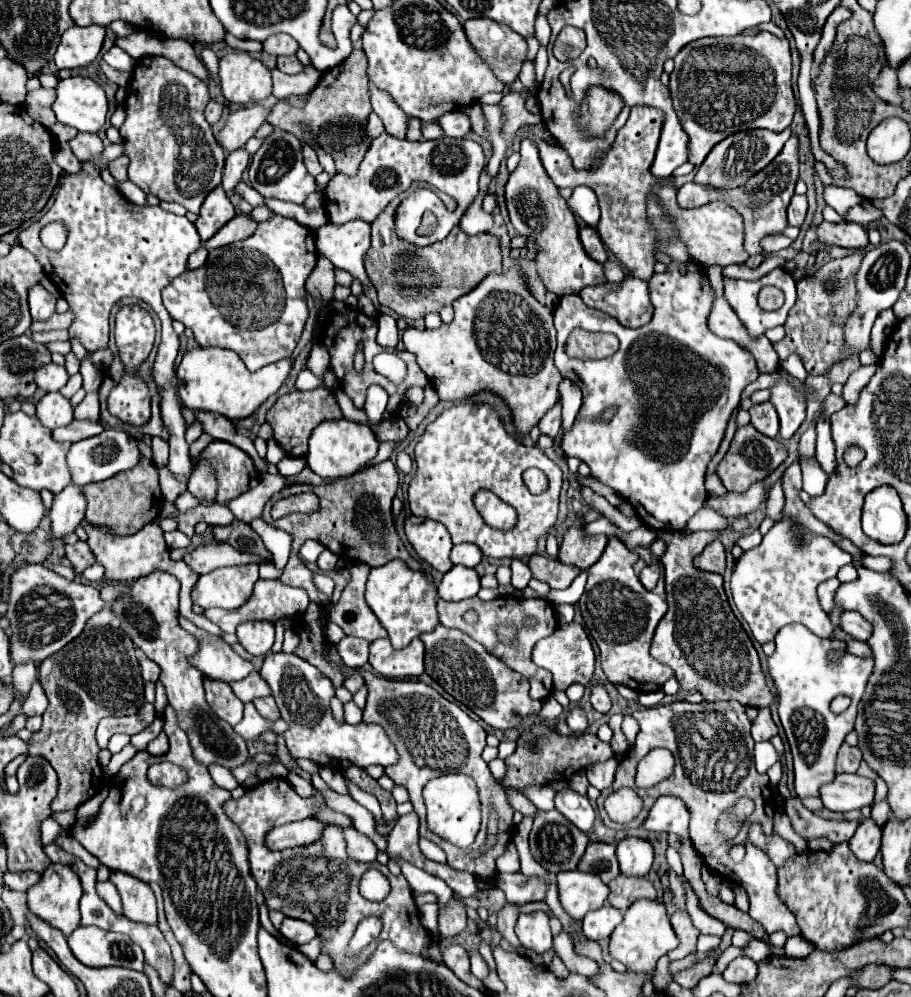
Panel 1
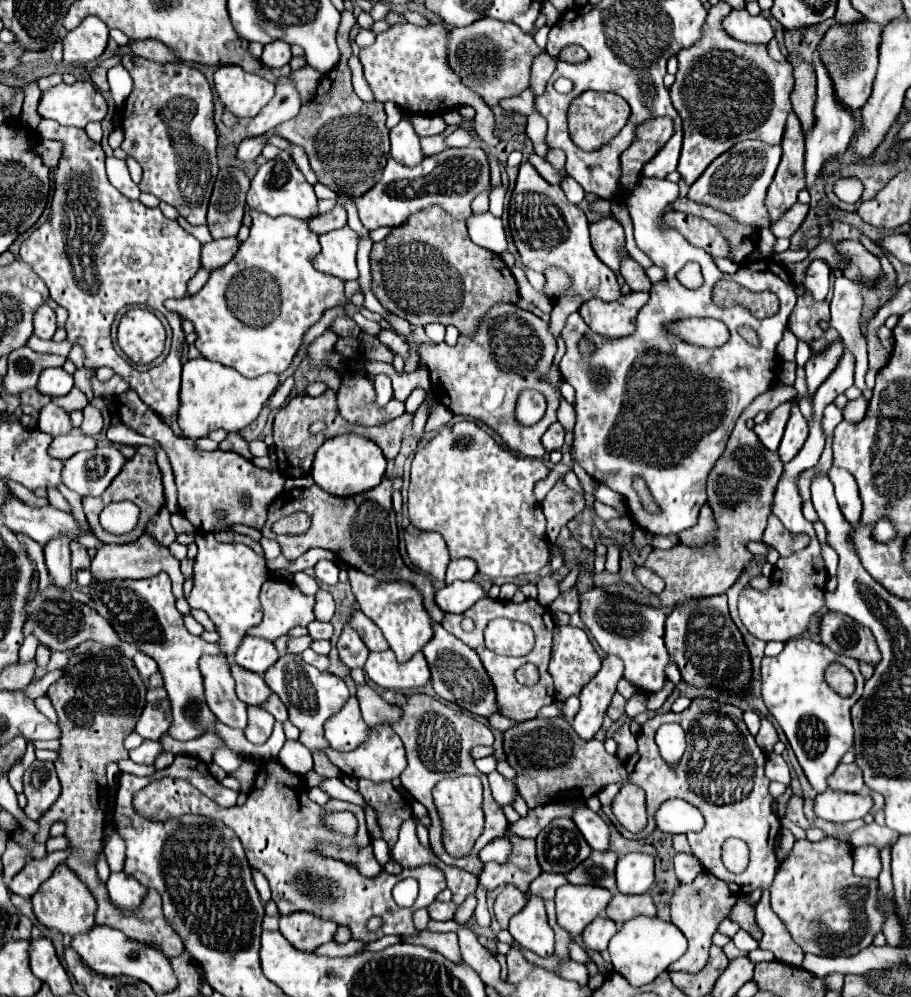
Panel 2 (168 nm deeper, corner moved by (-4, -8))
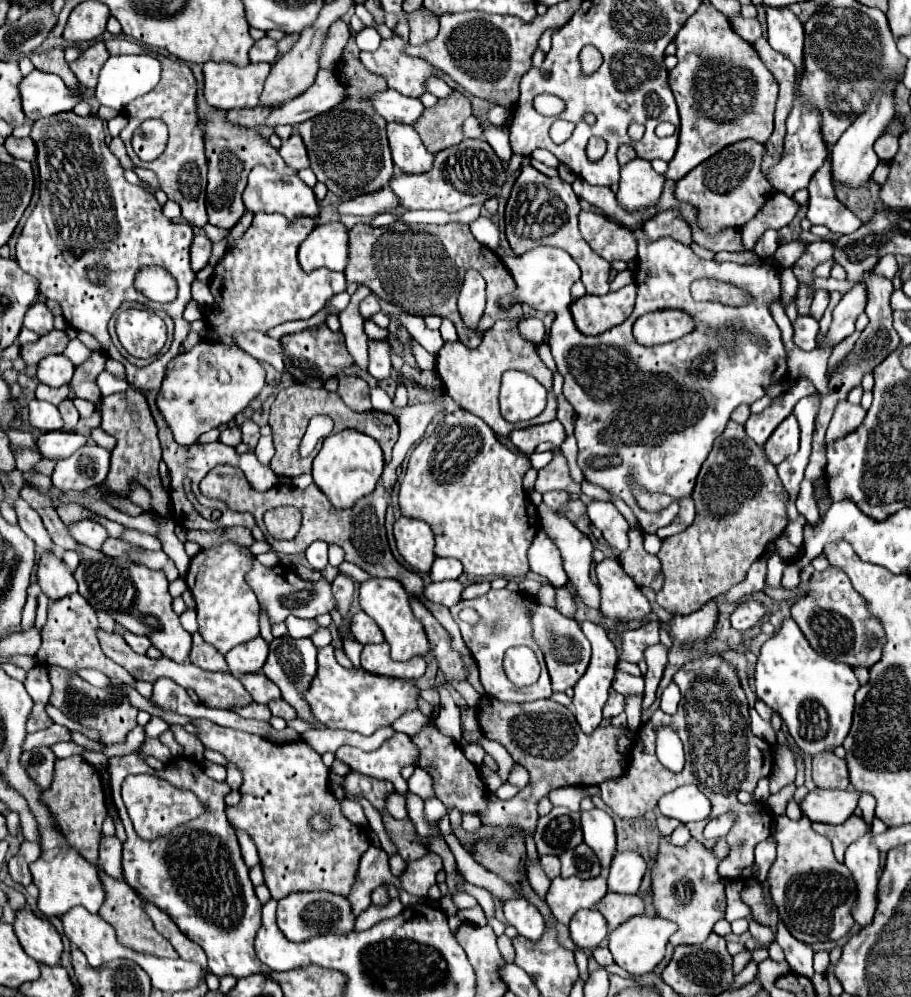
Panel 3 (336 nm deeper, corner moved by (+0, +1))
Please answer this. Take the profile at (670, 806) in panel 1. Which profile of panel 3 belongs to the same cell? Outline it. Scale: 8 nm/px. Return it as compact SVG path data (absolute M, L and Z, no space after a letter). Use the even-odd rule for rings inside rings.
M684 785L664 795L658 803L658 811L666 817L674 817L682 823L690 823L690 821L706 819L710 815L710 801L698 787Z

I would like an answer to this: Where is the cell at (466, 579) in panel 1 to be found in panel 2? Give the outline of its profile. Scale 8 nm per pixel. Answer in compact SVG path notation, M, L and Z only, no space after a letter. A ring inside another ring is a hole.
M456 580L456 582L444 586L442 590L436 592L436 604L442 608L442 612L462 614L486 596L488 596L488 592L478 582L474 582L474 580Z

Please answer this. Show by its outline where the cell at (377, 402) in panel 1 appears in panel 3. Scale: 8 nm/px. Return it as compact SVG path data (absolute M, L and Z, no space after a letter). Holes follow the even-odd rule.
M390 339L368 341L368 373L376 381L384 381L392 373L392 345Z

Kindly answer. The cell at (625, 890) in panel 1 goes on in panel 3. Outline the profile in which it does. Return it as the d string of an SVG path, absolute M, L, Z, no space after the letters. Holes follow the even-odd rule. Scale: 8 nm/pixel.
M608 891L602 901L596 905L596 909L604 915L610 929L616 929L618 925L626 923L634 915L644 913L644 903L638 895L618 895Z

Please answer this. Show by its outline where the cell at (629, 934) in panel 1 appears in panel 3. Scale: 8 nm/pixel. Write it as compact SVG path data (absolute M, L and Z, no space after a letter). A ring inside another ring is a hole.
M636 915L634 919L630 919L628 923L622 923L622 927L614 929L608 935L608 947L614 955L614 961L626 969L630 975L644 975L656 969L656 965L664 959L664 951L666 951L666 943L670 939L670 935L676 931L678 927L674 927L674 923L662 919L662 917L646 917L646 915Z

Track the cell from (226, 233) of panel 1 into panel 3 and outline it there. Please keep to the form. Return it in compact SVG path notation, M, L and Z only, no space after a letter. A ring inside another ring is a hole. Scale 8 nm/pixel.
M196 235L190 245L190 267L194 271L204 269L208 265L210 251L212 251L212 241L206 235Z

